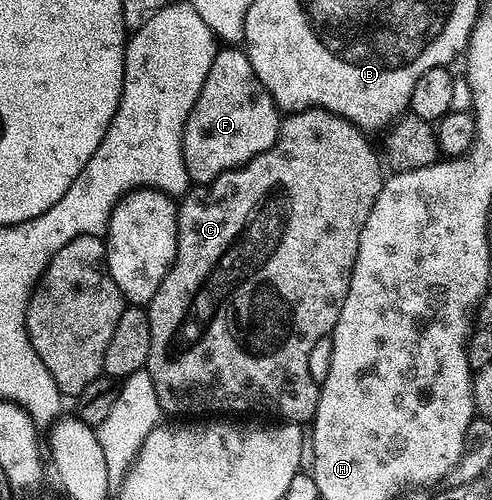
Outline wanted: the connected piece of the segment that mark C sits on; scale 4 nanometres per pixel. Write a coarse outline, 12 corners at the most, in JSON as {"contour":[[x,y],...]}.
{"contour":[[354,123],[178,203],[145,370],[170,417],[306,425],[384,163]]}

